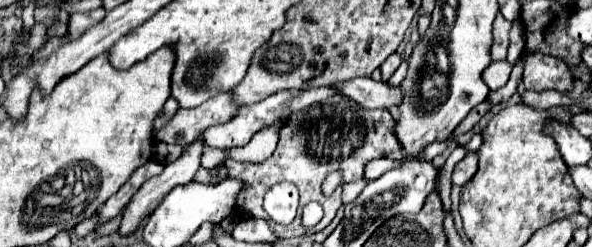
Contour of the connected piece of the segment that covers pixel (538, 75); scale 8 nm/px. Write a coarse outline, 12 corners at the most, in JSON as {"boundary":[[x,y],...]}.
{"boundary":[[528,53],[522,83],[528,91],[572,87],[560,57]]}

